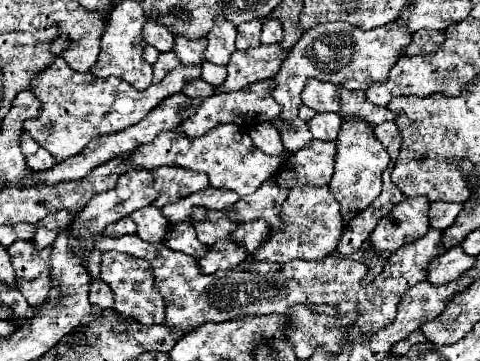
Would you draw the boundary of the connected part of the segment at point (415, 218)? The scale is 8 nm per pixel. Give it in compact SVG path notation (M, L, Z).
M406 197L402 203L394 205L390 215L380 219L370 233L372 251L378 251L378 255L394 253L398 247L424 237L430 229L428 209L430 201L424 197Z

